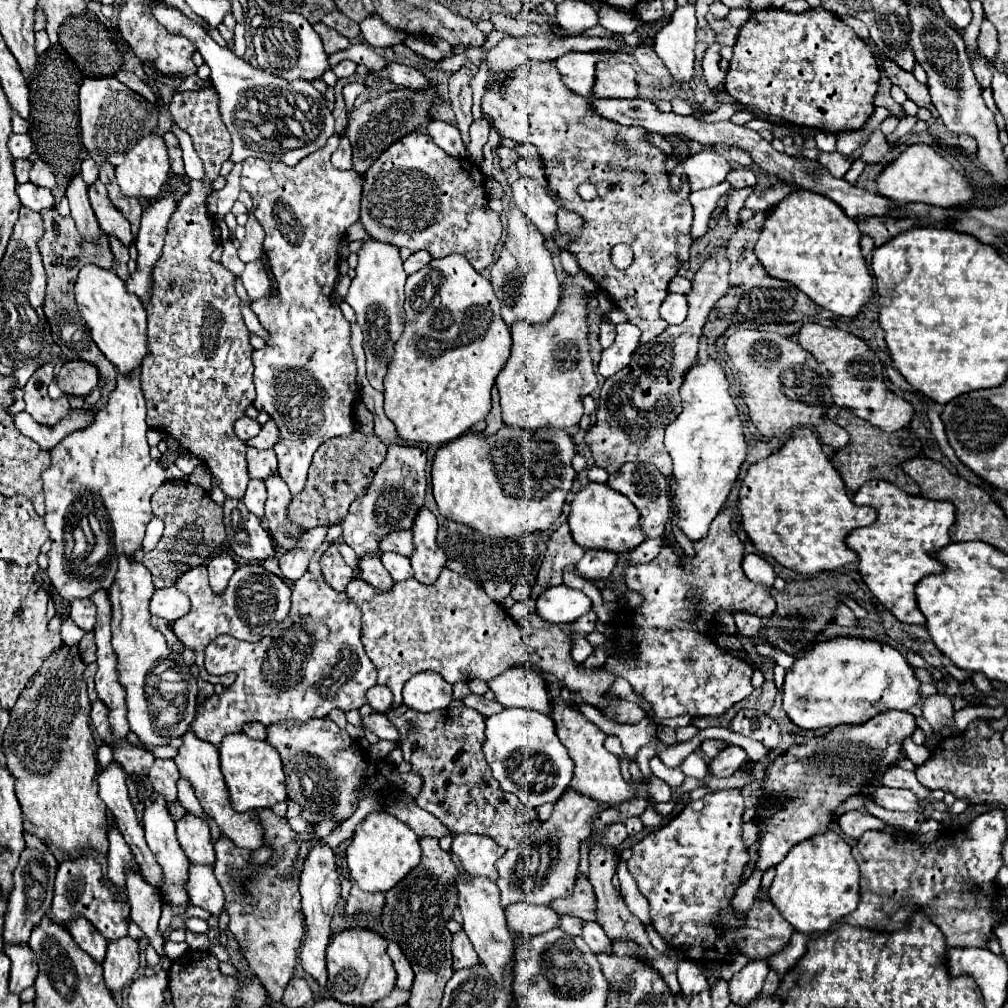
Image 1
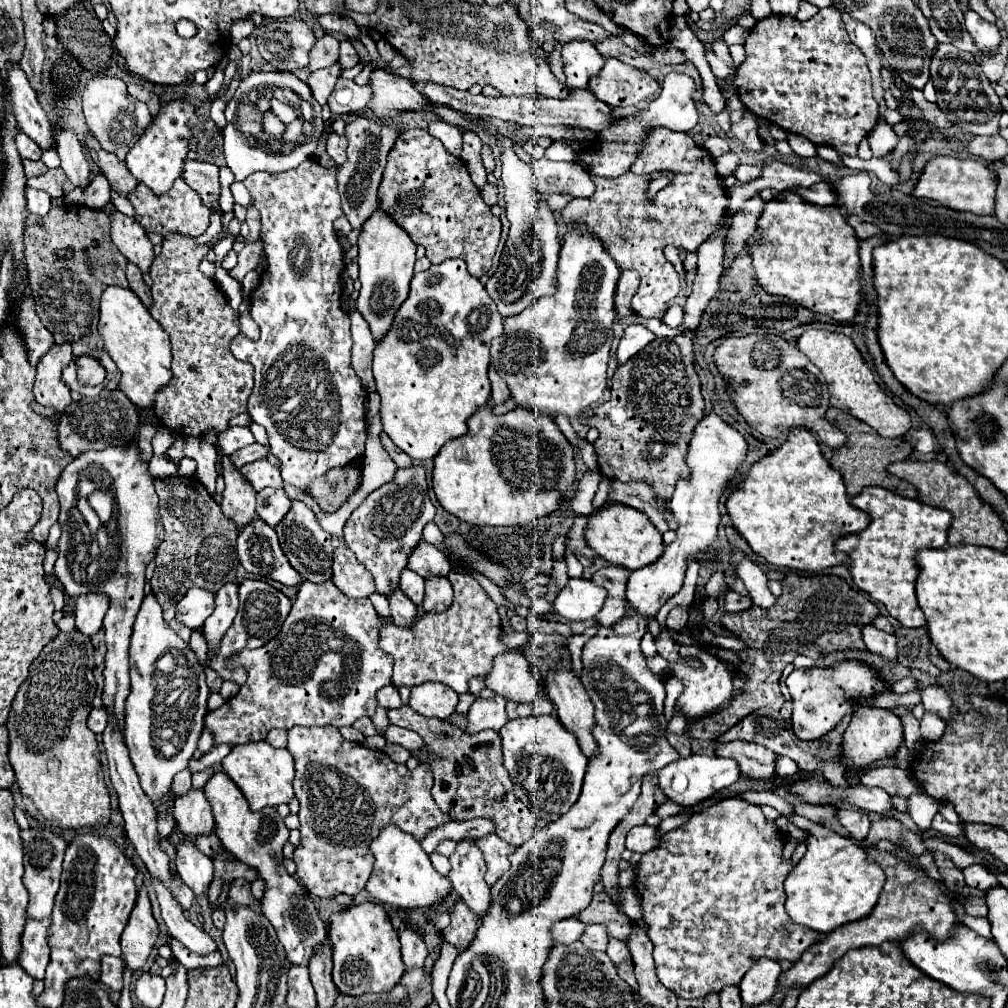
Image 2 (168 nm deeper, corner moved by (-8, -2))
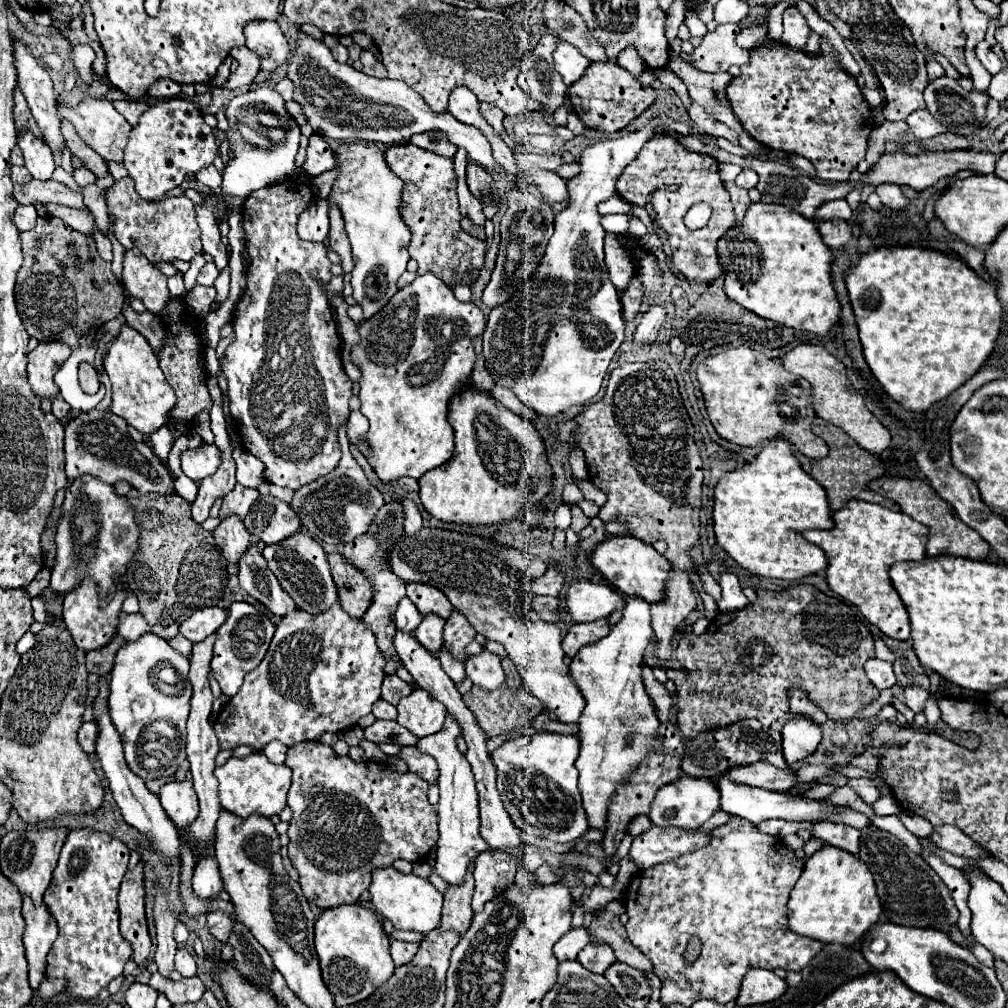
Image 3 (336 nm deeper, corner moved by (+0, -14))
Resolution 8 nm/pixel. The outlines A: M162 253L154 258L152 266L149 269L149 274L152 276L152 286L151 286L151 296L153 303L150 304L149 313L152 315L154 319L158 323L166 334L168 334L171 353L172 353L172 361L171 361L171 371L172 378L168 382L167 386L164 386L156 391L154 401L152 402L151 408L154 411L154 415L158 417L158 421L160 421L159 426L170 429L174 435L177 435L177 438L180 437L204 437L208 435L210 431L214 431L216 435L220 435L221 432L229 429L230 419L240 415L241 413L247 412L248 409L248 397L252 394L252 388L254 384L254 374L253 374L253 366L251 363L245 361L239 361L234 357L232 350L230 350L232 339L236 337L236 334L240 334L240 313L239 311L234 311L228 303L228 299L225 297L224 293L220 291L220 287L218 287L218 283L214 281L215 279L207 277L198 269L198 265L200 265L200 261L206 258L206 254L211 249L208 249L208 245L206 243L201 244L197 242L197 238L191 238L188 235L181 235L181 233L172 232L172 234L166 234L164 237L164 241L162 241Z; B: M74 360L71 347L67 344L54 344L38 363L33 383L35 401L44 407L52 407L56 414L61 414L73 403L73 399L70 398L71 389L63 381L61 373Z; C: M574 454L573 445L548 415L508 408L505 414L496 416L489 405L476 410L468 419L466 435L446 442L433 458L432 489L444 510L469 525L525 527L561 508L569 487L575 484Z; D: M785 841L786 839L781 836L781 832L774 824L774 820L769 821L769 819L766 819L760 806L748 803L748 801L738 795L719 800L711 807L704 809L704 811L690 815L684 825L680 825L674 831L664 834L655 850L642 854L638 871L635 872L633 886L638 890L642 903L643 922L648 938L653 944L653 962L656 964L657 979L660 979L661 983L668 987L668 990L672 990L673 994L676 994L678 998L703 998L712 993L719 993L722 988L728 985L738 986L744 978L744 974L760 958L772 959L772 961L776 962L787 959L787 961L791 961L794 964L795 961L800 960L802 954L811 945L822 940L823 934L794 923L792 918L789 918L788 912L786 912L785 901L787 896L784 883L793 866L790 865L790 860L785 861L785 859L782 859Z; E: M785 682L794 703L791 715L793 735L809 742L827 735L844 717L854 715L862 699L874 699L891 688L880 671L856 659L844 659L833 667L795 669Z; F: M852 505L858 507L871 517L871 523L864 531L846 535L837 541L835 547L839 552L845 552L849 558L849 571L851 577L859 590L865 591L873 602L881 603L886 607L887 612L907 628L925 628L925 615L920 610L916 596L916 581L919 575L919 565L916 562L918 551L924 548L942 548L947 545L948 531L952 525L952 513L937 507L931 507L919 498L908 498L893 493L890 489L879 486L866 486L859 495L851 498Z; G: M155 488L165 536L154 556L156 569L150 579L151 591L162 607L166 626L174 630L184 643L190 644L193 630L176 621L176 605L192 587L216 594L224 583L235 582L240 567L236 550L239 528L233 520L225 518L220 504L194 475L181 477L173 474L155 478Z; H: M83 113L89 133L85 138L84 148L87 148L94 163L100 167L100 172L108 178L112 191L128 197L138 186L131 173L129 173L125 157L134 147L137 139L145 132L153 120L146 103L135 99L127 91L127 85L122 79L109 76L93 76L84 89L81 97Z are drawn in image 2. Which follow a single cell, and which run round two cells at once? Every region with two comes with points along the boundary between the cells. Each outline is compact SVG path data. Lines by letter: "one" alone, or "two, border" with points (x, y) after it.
A: one
B: one
C: one
D: one
E: one
F: one
G: one
H: two, border (89, 133), (105, 150), (124, 160)

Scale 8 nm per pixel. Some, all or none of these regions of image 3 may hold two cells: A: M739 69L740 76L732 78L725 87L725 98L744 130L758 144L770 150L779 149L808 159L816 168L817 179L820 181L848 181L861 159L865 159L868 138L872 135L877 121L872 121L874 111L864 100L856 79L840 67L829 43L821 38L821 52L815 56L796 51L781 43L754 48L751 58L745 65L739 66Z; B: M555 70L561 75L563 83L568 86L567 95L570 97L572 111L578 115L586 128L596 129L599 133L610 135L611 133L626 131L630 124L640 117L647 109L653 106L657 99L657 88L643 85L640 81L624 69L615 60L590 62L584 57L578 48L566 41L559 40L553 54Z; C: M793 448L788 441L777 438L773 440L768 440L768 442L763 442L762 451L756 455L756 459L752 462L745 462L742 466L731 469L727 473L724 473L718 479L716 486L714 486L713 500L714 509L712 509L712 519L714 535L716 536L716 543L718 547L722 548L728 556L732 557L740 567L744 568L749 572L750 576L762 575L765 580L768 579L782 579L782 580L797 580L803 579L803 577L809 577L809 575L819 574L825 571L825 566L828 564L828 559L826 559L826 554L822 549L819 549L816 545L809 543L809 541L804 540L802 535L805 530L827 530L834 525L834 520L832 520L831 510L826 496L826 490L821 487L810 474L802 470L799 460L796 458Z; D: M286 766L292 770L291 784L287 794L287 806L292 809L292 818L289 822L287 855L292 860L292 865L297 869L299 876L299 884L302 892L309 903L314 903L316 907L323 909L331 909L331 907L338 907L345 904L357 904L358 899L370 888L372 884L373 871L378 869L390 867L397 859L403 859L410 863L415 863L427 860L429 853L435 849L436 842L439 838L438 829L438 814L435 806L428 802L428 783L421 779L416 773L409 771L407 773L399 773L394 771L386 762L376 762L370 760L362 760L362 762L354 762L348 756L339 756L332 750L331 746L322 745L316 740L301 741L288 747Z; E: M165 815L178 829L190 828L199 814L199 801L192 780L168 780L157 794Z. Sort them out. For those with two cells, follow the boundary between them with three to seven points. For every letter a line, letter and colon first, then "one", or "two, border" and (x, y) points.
A: one
B: two, border (591, 62), (583, 73), (568, 86)
C: one
D: one
E: one

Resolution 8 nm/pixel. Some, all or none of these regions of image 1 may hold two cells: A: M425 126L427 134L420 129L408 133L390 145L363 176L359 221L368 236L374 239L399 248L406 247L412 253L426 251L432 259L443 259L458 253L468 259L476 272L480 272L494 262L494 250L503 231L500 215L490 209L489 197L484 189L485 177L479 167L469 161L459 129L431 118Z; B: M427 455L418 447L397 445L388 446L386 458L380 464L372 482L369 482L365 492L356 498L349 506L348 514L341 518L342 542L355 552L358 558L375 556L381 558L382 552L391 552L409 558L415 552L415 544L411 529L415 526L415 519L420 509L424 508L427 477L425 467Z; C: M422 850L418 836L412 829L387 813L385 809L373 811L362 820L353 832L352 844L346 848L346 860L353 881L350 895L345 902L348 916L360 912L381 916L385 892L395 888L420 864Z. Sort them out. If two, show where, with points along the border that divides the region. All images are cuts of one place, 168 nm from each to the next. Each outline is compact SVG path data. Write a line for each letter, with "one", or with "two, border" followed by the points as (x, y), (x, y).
A: two, border (427, 133), (428, 137), (449, 155), (457, 158), (467, 157)
B: two, border (410, 530), (400, 529), (390, 532), (378, 545), (381, 552)
C: two, border (353, 884), (367, 892), (384, 893)

